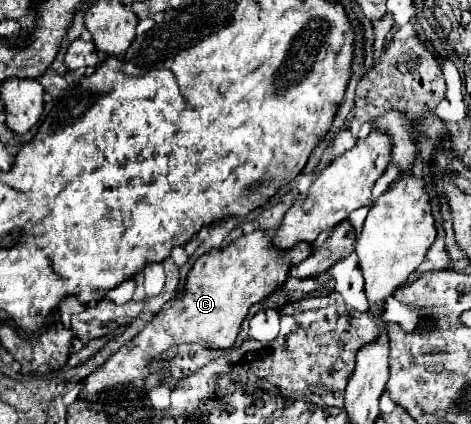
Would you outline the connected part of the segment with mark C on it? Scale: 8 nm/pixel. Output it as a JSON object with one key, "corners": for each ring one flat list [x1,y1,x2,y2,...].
{"corners":[[253,231,235,239,225,249,211,249,203,253,191,267,183,291,175,299,167,301,163,309,145,323,143,330,129,345,115,351,101,367,81,379,79,399,97,401,105,387,117,383,131,383,135,379,147,379,151,373,151,361,171,347,185,343,205,343,209,349,229,349,241,331,241,323,249,313,249,307,269,297,279,283,287,279,289,267,307,259,311,253,309,243,299,243,291,249,277,249,271,245,271,235,265,231]]}

